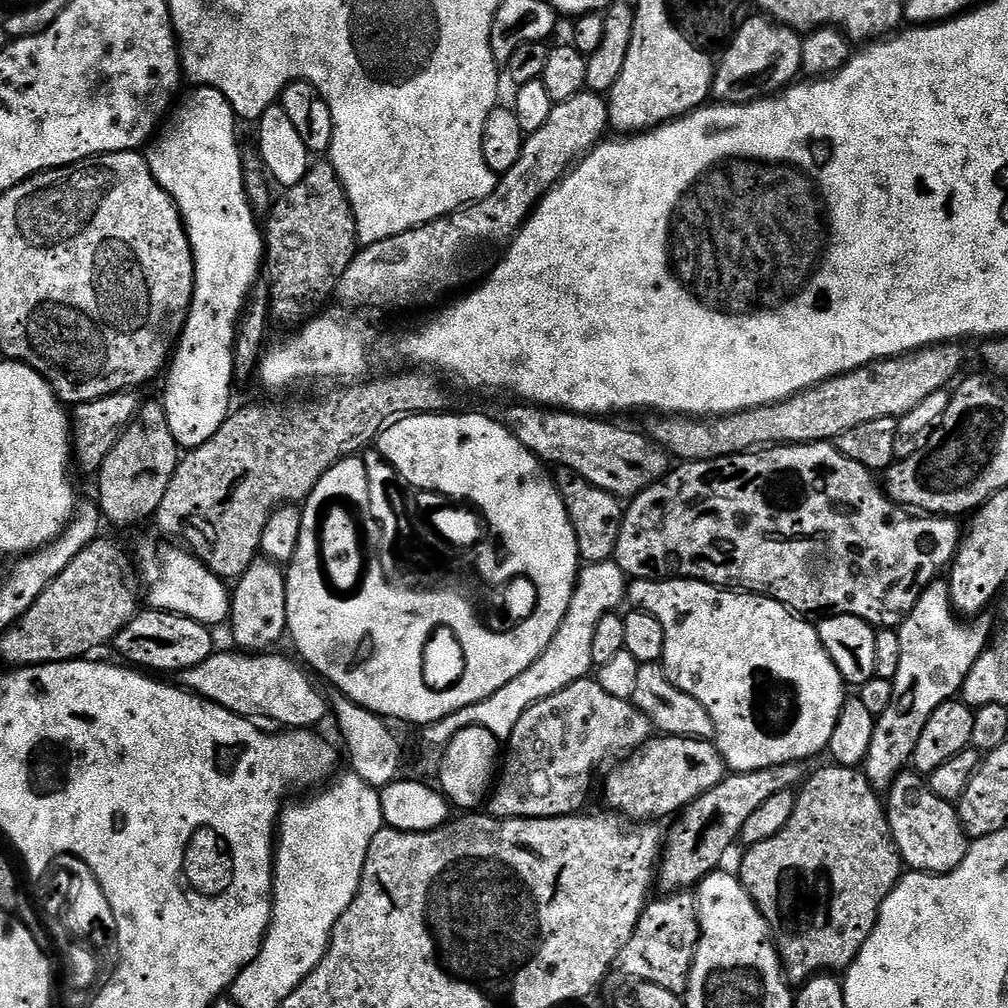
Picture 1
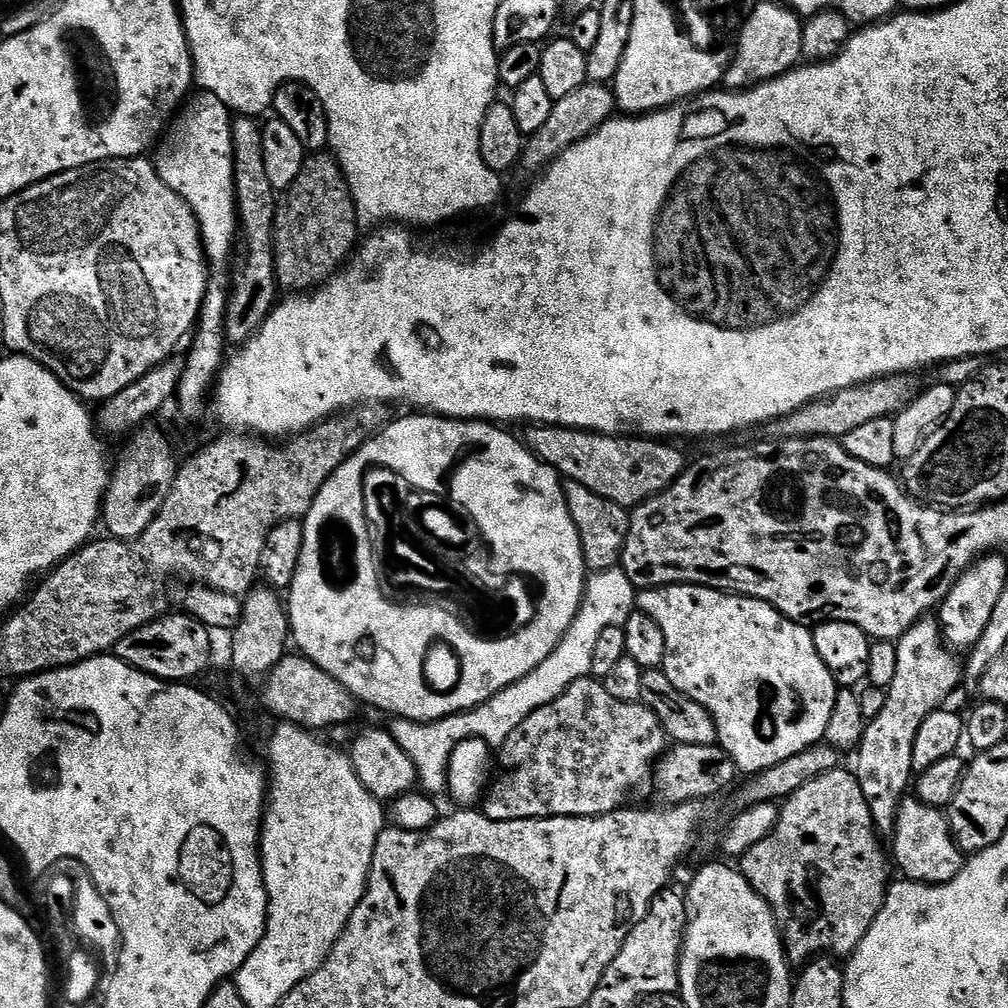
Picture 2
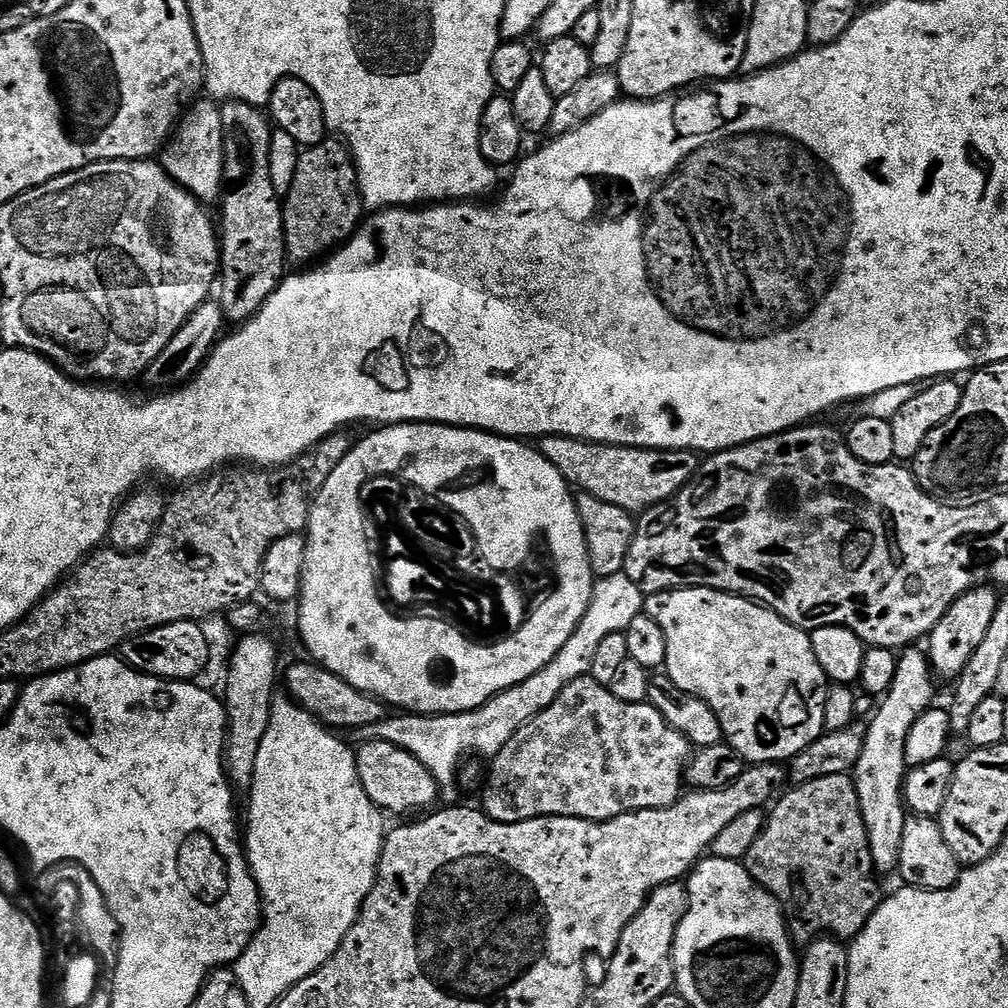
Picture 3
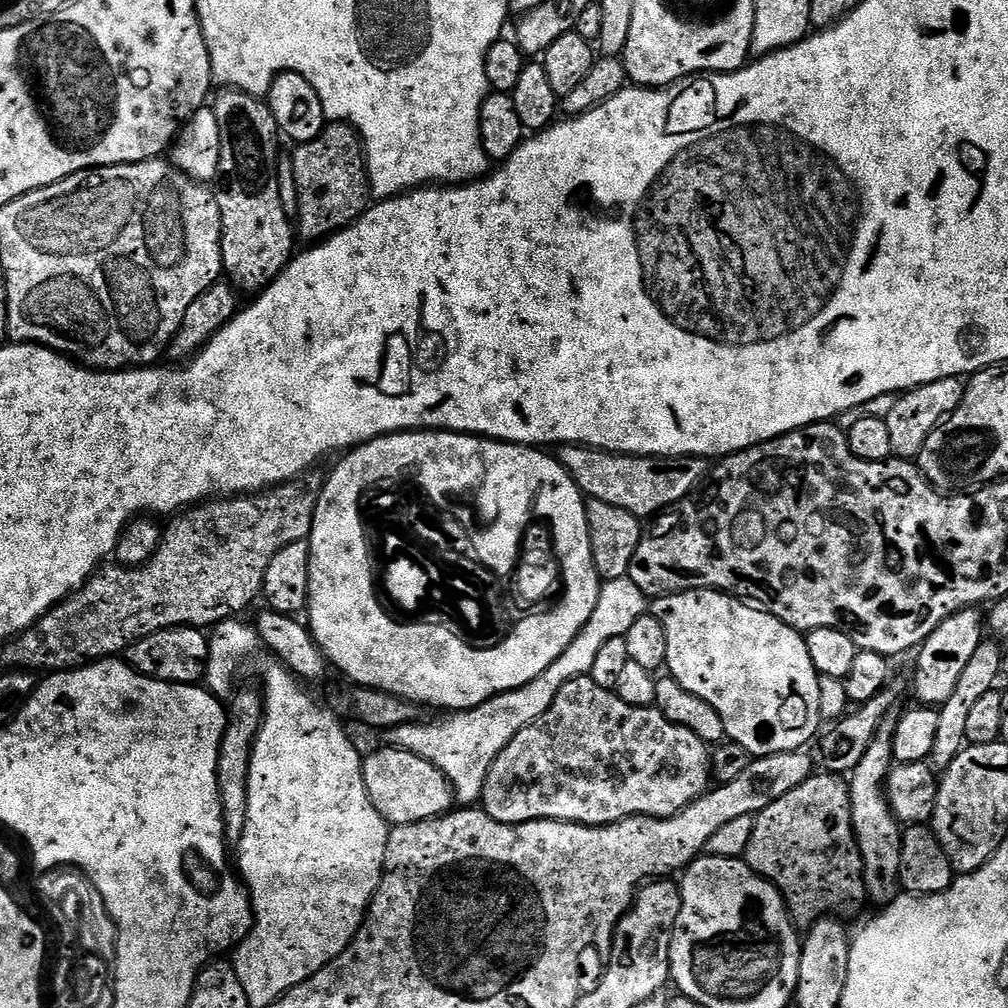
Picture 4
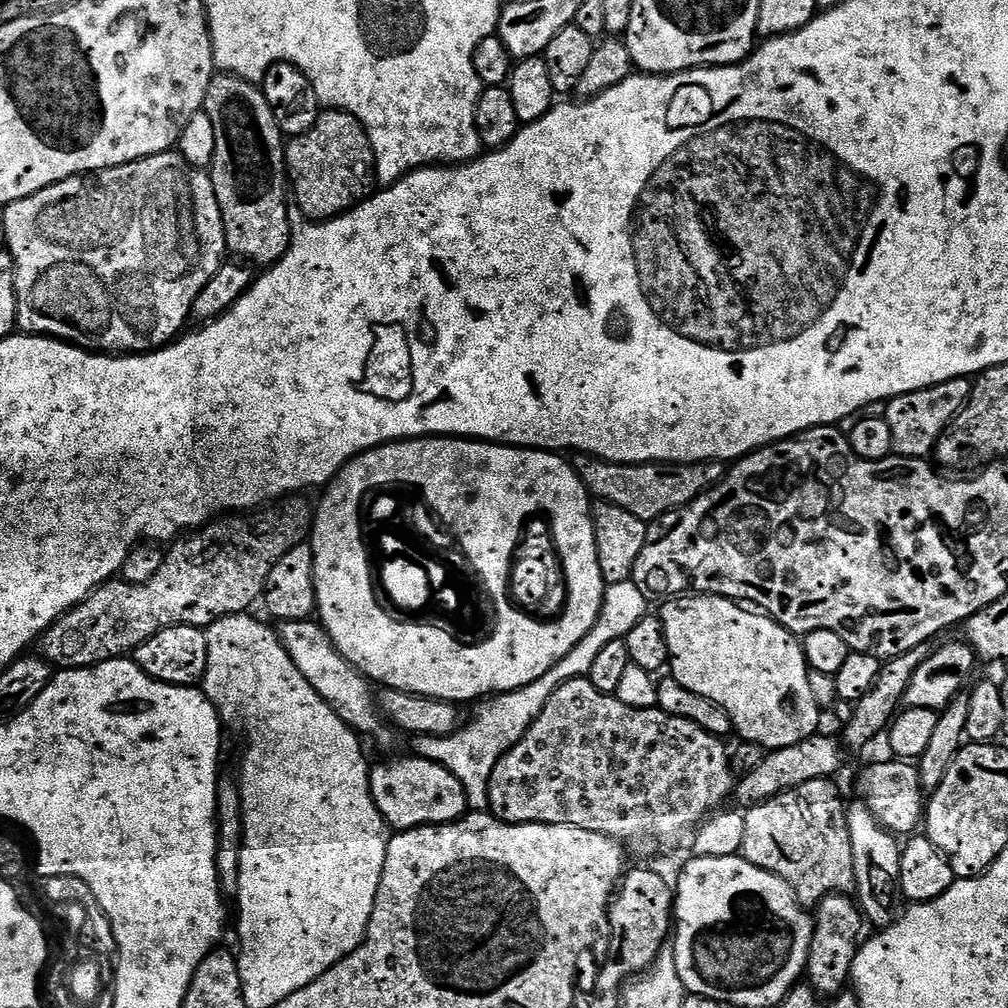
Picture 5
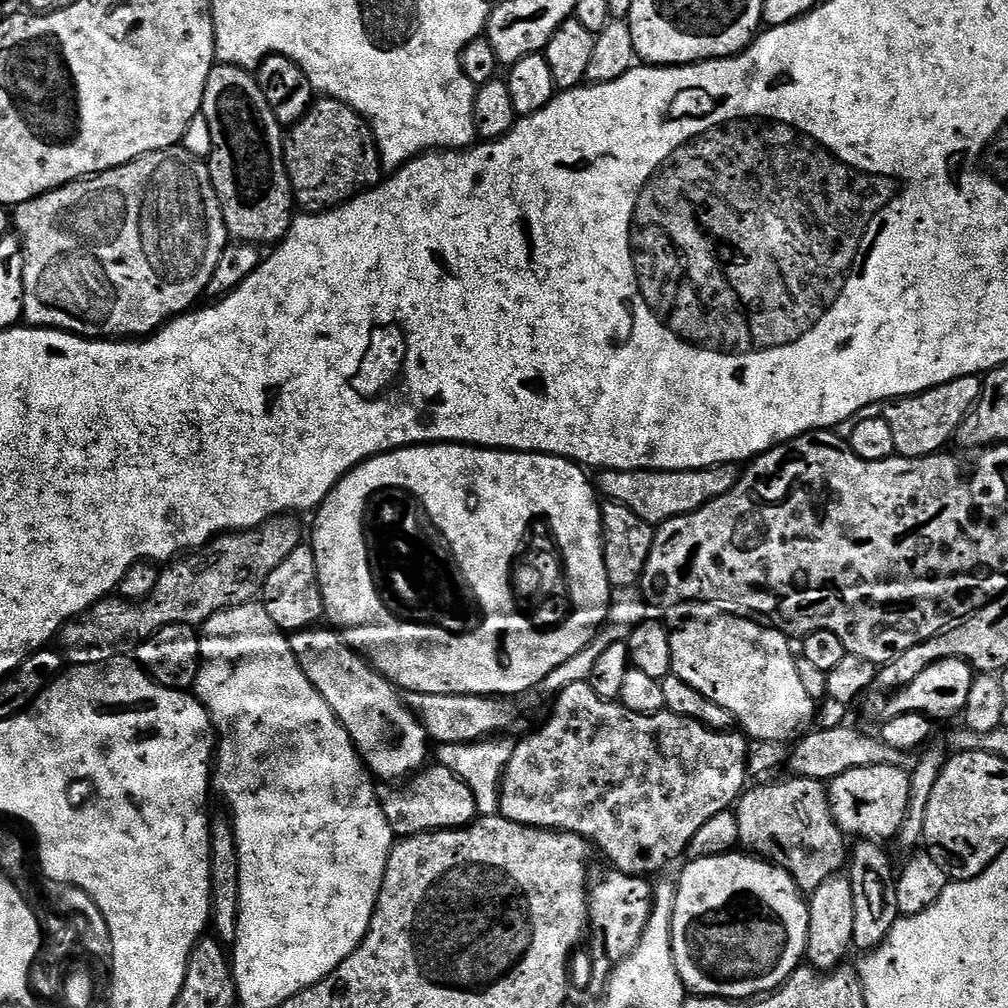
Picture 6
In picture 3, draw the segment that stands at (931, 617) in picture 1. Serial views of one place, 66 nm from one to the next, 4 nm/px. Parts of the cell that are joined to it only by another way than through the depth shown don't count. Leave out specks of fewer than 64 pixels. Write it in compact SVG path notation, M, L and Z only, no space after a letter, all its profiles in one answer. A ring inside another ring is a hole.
M909 646L899 653L898 670L894 674L894 682L887 694L879 701L874 715L867 721L862 754L854 769L858 806L862 810L862 822L866 824L872 864L880 874L883 872L895 873L900 866L902 830L906 830L906 822L909 817L904 802L904 777L908 775L909 770L906 762L906 738L910 736L910 726L914 726L914 722L918 722L920 715L927 712L934 704L934 700L932 700L932 680L934 681L932 665L928 663L927 655L921 649L919 652L916 648L919 647Z

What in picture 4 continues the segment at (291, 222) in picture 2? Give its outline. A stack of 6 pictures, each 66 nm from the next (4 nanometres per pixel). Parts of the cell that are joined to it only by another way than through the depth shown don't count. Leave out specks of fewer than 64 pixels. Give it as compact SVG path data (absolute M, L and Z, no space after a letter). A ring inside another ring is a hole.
M335 122L325 123L322 134L318 134L318 138L314 138L310 142L299 145L295 149L296 153L290 156L292 161L292 173L294 174L294 182L296 183L296 198L294 201L294 224L298 229L298 236L304 240L304 242L319 242L328 239L328 237L333 236L335 232L341 232L348 225L354 223L354 221L359 217L364 215L370 207L370 189L368 186L368 168L364 164L364 146L360 139L359 132L356 129L351 128L349 124L337 124Z

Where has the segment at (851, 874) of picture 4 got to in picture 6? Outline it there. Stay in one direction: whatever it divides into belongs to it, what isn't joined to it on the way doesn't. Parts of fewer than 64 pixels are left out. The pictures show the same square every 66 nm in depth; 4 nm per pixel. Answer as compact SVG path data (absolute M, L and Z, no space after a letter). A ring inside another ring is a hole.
M791 779L777 784L760 782L757 788L749 787L734 811L741 841L748 843L757 857L787 870L796 879L797 886L810 894L826 878L845 871L850 852L844 849L846 837L836 824L827 787L818 780Z

